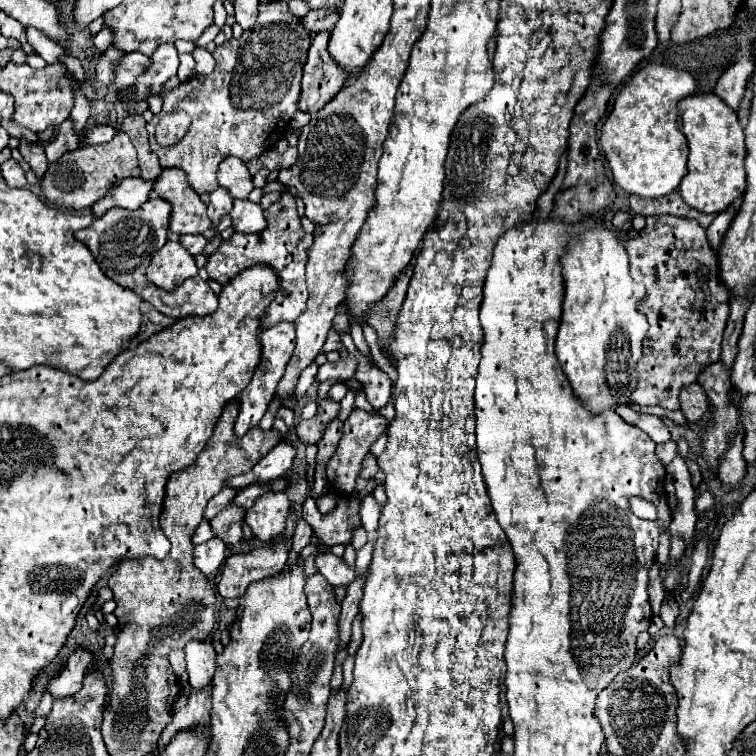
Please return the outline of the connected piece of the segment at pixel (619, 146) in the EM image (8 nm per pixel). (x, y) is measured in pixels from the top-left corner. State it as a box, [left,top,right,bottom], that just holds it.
[601,64,697,198]

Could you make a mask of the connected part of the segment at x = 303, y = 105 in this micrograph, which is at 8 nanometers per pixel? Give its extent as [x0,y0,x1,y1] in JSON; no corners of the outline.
[299,32,347,112]

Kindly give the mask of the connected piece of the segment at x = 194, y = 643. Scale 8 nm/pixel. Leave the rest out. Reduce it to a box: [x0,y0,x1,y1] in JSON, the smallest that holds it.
[185,640,215,688]

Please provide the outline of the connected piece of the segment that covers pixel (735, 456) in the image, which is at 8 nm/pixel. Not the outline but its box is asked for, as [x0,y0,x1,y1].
[719,430,747,484]

